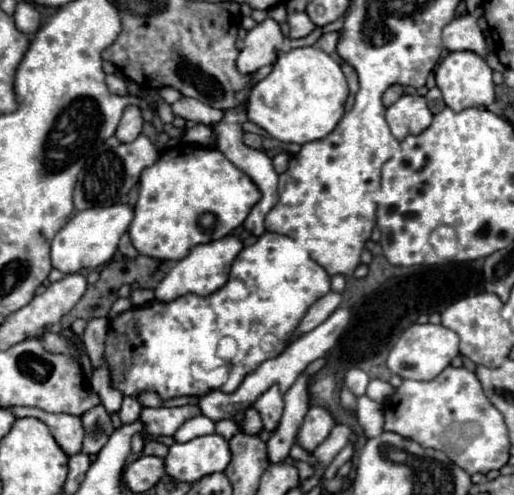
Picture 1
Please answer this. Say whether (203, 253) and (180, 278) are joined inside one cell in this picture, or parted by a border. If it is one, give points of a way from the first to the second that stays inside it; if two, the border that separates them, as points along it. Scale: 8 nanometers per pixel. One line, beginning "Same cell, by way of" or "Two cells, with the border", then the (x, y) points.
Same cell, by way of (175, 274)

